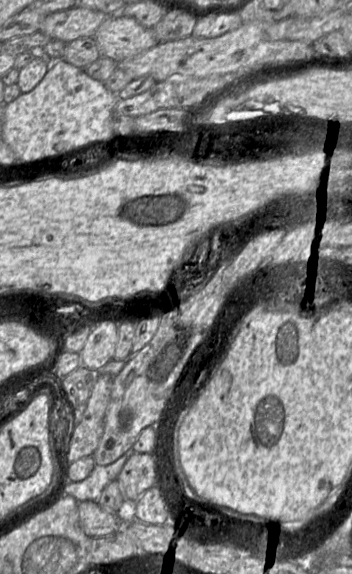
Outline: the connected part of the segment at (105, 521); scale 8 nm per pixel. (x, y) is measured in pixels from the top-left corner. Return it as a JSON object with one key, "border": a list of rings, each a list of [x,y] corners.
{"border":[[[94,501],[78,502],[78,515],[83,531],[90,538],[106,536],[121,528],[120,518]]]}

